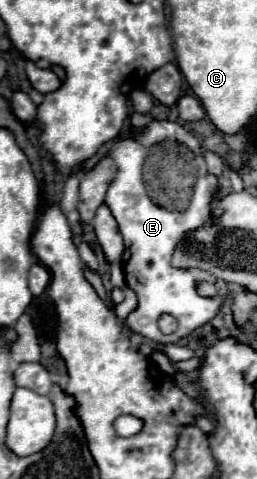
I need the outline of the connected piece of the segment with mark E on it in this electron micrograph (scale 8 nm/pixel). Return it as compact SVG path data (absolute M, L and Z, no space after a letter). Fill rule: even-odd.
M164 120L164 122L152 122L138 136L130 136L130 132L128 134L122 134L116 140L116 144L112 146L110 158L116 162L118 172L116 172L116 178L110 184L108 192L106 192L104 204L110 208L114 220L118 222L120 234L124 236L124 246L126 246L124 248L124 256L122 256L124 280L126 280L128 288L132 288L136 292L136 296L138 296L138 306L126 318L126 326L130 330L142 334L144 338L152 340L152 342L158 342L158 344L174 344L180 338L188 336L192 330L196 330L196 328L204 326L206 322L210 322L220 312L220 308L222 308L222 304L224 304L224 300L228 296L228 284L224 280L214 278L210 272L202 272L200 268L174 268L174 266L170 266L174 248L178 246L178 242L182 240L182 236L186 236L186 232L194 232L194 230L202 228L204 224L208 224L212 220L212 208L210 206L216 200L218 180L214 176L210 176L208 170L206 170L206 162L204 162L204 154L202 154L202 148L200 148L198 138L192 132L188 132L186 128L182 128L180 124L168 122L168 120ZM176 156L178 156L178 166L176 166L178 168L176 170L178 172L178 180L176 182L174 182L174 178L166 180L170 186L162 186L164 188L164 198L162 198L162 188L160 188L160 182L162 180L156 180L152 184L152 190L156 190L156 192L152 192L154 194L152 196L150 194L150 186L148 186L148 174L150 174L150 170L166 170L166 160L172 166ZM198 280L212 280L218 286L218 296L216 298L202 298L202 296L198 296L198 292L196 292L196 282ZM160 314L172 314L178 320L178 330L174 334L166 336L166 334L160 332L160 328L156 324L158 318L160 318Z

